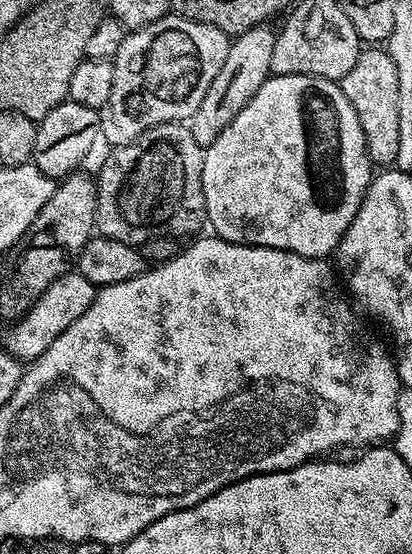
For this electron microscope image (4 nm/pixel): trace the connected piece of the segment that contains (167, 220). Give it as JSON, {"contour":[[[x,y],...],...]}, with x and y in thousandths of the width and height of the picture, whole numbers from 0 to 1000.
{"contour":[[[439,220],[388,224],[367,235],[357,235],[337,249],[328,249],[328,256],[277,265],[267,274],[274,276],[245,296],[245,312],[233,312],[231,318],[235,327],[235,403],[231,412],[243,424],[279,430],[279,437],[337,444],[347,437],[357,437],[357,430],[369,426],[415,426],[422,430],[459,426],[456,430],[468,430],[485,421],[478,417],[488,410],[493,413],[500,410],[502,392],[498,388],[498,359],[493,357],[493,269],[478,262],[473,249],[464,249],[464,235],[456,227]]]}

